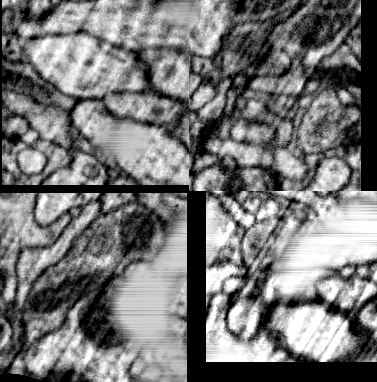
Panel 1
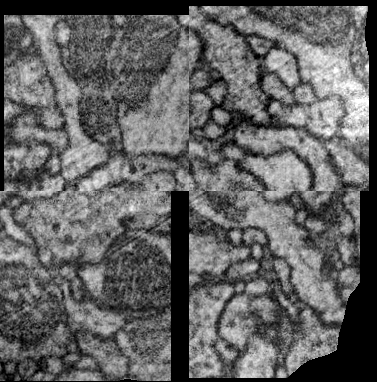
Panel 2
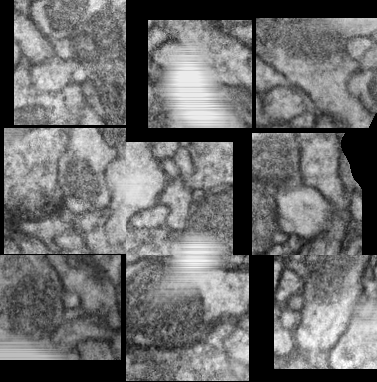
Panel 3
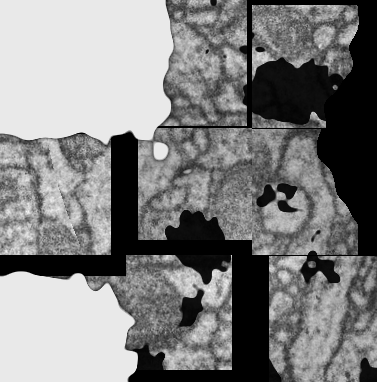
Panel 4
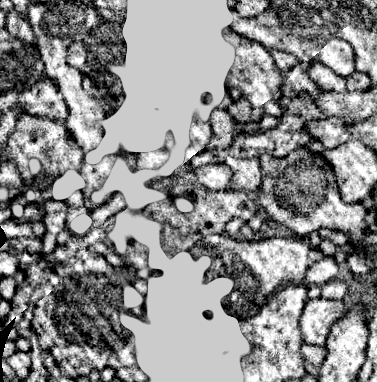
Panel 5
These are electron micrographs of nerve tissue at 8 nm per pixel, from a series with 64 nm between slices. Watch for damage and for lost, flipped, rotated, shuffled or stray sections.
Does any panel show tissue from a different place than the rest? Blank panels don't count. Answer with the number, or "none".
1

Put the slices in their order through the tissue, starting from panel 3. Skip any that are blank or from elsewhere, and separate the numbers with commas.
3, 4, 5, 2

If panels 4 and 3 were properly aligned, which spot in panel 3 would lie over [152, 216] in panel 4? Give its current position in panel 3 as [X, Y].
[131, 232]

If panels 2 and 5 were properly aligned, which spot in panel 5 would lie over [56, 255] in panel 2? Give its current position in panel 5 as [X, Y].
[133, 265]

